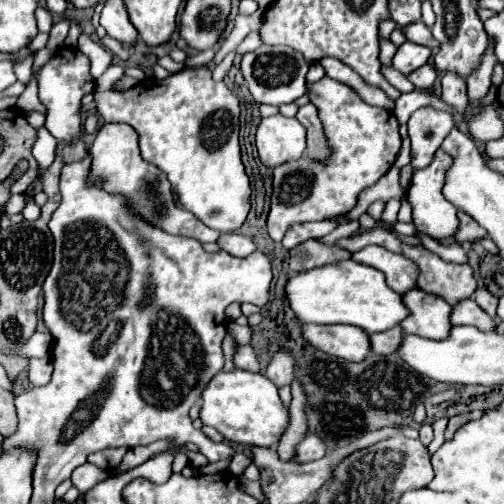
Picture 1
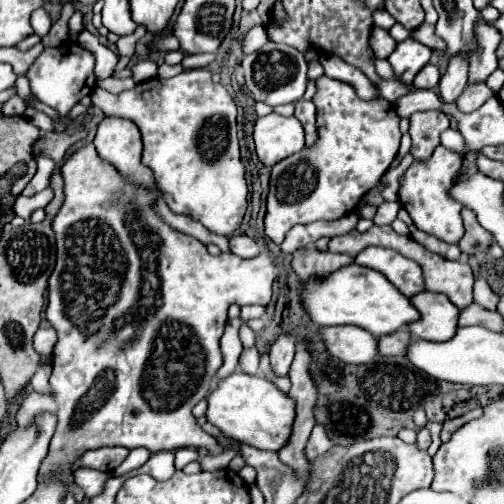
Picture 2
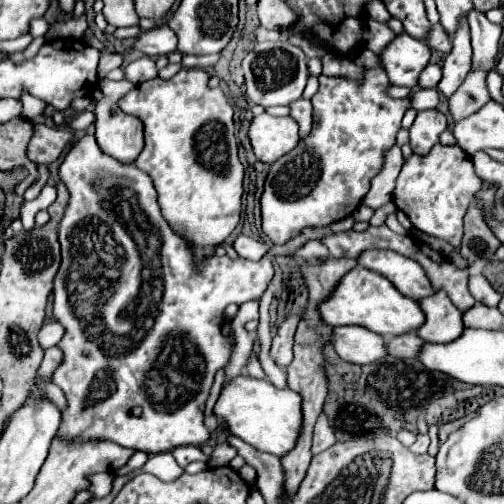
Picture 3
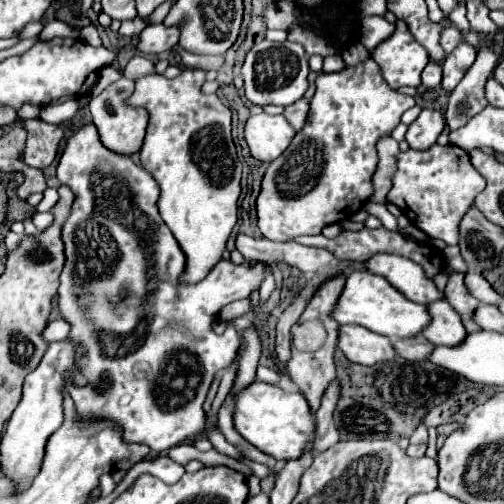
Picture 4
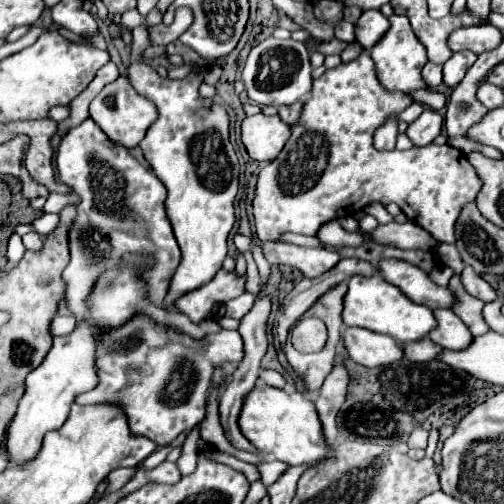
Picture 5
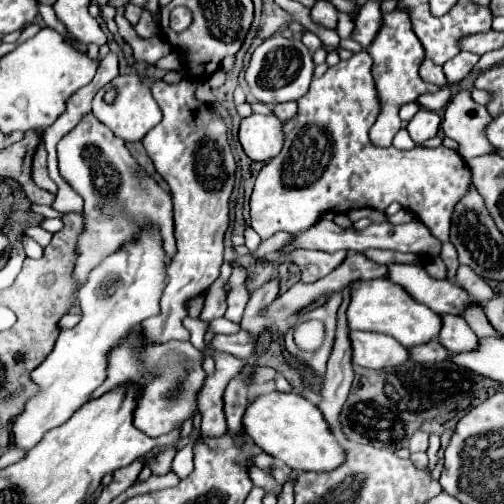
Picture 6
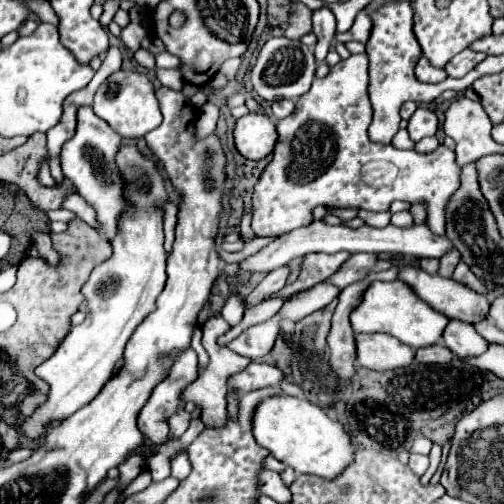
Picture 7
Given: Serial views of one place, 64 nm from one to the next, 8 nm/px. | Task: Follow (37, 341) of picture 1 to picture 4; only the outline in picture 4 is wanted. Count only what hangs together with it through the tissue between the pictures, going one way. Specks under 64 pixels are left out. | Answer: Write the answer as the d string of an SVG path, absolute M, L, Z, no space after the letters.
M52 320L52 322L44 328L42 336L44 336L44 340L46 340L48 344L52 344L52 342L56 342L56 340L64 340L64 338L68 336L68 330L70 330L70 324L66 324L66 320Z

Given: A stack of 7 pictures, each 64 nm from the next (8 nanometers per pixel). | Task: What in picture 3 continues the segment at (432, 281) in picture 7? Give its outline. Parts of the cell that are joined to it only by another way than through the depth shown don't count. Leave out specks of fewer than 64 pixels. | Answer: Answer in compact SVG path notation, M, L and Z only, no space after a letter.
M368 250L362 252L358 264L386 276L404 296L420 300L434 294L424 270L410 258L404 258L390 250Z

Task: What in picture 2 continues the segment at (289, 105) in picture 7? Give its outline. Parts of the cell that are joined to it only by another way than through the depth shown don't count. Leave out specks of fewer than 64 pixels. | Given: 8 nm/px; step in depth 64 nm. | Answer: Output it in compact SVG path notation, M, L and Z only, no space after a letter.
M298 100L296 102L296 112L294 116L302 122L304 132L306 132L306 146L316 144L318 140L318 132L316 132L316 106L312 102L306 100Z

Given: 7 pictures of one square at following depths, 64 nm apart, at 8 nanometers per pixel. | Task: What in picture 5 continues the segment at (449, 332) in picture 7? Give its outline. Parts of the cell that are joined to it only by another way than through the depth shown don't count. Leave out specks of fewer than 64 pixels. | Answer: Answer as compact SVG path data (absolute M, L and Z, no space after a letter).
M450 308L434 310L434 316L436 316L438 326L428 334L432 342L436 342L448 350L462 350L472 342L470 330Z

